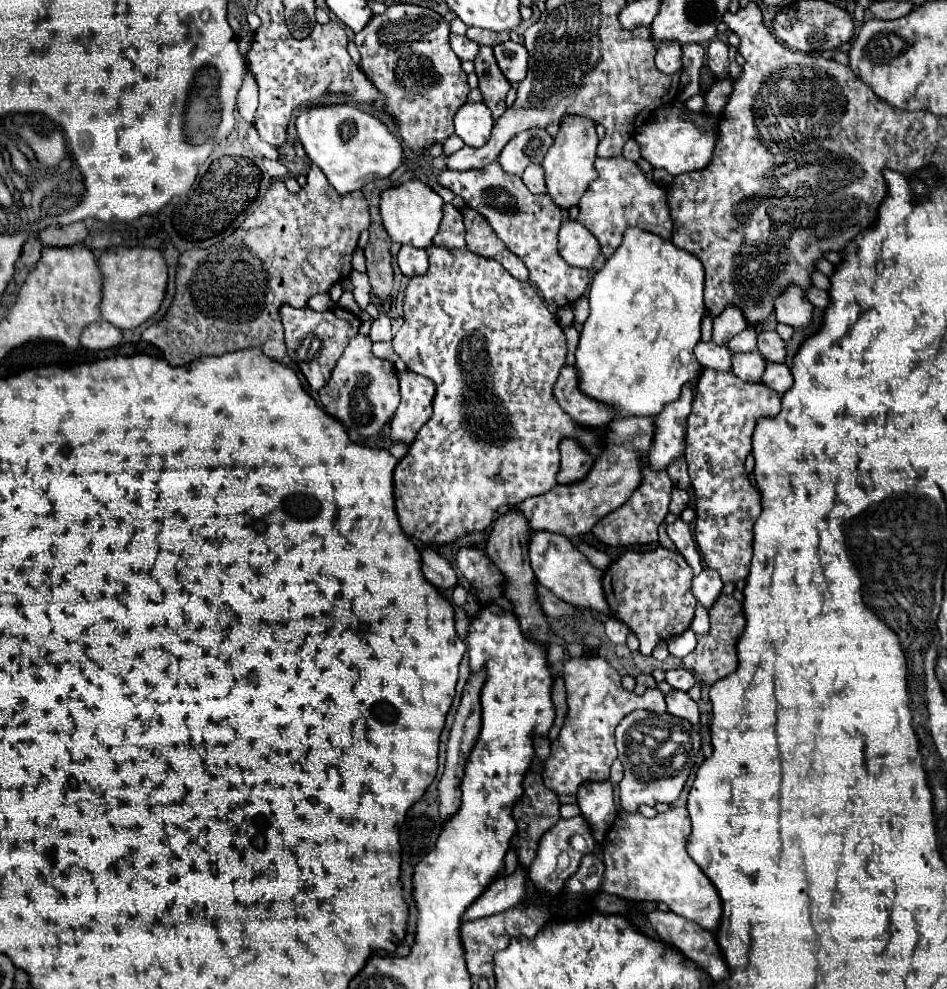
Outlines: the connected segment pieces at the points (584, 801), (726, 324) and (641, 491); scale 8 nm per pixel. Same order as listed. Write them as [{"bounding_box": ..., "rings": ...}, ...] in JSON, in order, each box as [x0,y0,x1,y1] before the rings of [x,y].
[{"bounding_box":[578,781,616,843],"rings":[[[588,781],[578,789],[578,807],[592,829],[592,837],[602,843],[616,819],[616,805],[610,781]]]},{"bounding_box":[712,307,746,345],"rings":[[[726,307],[716,319],[714,319],[714,333],[712,341],[718,345],[726,345],[736,333],[746,329],[746,319],[740,307]]]},{"bounding_box":[592,459,672,547],"rings":[[[648,459],[642,461],[642,481],[638,489],[632,493],[632,497],[618,507],[616,511],[610,511],[606,517],[602,517],[592,533],[610,547],[624,547],[624,545],[636,545],[636,543],[658,543],[658,525],[664,521],[670,505],[670,493],[672,493],[672,481],[666,471],[652,471],[648,465]]]}]

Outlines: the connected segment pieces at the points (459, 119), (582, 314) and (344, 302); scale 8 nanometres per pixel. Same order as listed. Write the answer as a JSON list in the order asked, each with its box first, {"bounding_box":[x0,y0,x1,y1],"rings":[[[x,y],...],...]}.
[{"bounding_box":[454,103,494,147],"rings":[[[464,103],[454,115],[456,135],[470,147],[482,147],[492,131],[494,119],[484,103]]]},{"bounding_box":[572,297,588,325],"rings":[[[580,297],[576,303],[572,303],[574,315],[576,315],[576,325],[582,325],[588,317],[588,297]]]},{"bounding_box":[338,291,360,315],"rings":[[[344,291],[344,293],[342,293],[342,297],[340,297],[340,301],[338,301],[338,307],[346,309],[346,311],[352,311],[354,315],[360,315],[360,307],[354,303],[354,295],[352,295],[350,291]]]}]

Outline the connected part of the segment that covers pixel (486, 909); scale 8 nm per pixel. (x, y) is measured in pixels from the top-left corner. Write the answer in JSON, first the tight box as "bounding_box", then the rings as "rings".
{"bounding_box":[462,867,528,923],"rings":[[[518,867],[508,877],[500,877],[492,881],[488,889],[464,911],[462,923],[496,915],[500,911],[506,911],[508,907],[518,905],[526,895],[526,881],[528,881],[528,873],[522,867]]]}

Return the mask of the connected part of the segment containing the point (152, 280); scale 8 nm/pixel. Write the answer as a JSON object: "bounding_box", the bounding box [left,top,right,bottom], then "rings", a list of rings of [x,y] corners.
{"bounding_box":[98,247,168,329],"rings":[[[112,247],[98,259],[98,265],[104,275],[102,319],[120,329],[136,329],[158,313],[168,285],[168,265],[158,249]]]}

